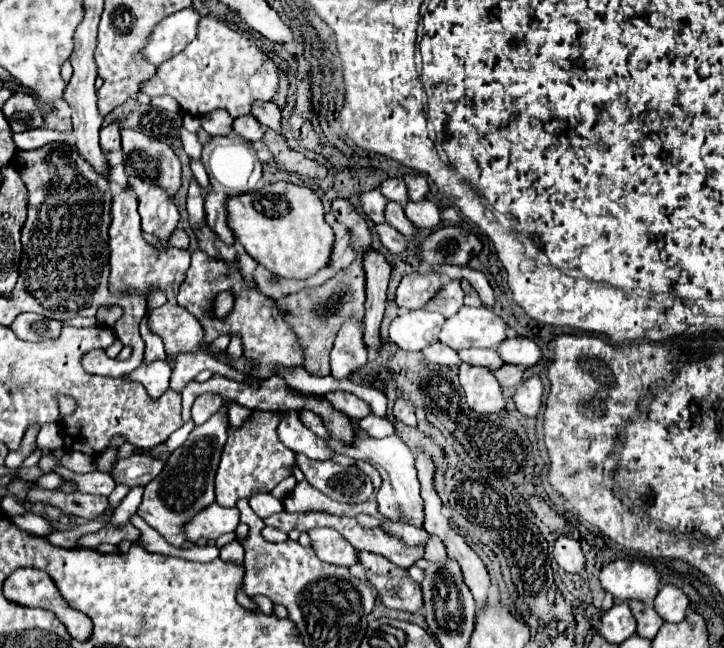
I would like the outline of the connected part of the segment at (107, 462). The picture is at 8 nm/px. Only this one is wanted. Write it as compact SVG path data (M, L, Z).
M110 448L106 452L102 452L98 458L96 458L96 466L100 472L112 472L114 464L118 462L118 448Z

